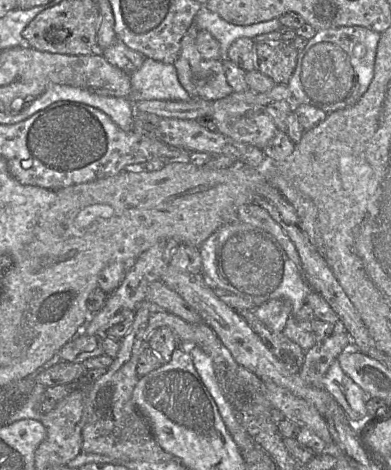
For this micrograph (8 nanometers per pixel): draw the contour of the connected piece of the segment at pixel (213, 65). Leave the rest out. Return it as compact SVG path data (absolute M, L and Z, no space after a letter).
M202 60L194 74L194 85L197 98L215 101L230 95L233 91L229 86L222 61Z

